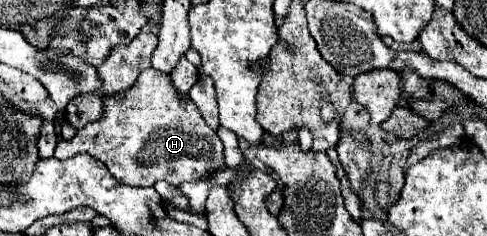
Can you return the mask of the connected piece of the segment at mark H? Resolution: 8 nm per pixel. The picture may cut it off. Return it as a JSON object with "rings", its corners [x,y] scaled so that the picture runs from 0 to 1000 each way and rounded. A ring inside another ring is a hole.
{"rings":[[[316,288],[292,297],[292,314],[279,331],[279,356],[263,381],[209,415],[205,508],[177,525],[156,559],[148,593],[119,593],[111,661],[136,678],[140,661],[152,661],[160,644],[181,644],[193,669],[209,678],[222,720],[263,788],[316,788],[324,763],[341,763],[353,788],[366,788],[378,771],[415,763],[439,720],[460,712],[460,619],[444,551],[435,551],[419,517],[407,449],[390,415],[382,415],[382,398],[357,373],[349,314],[329,314],[329,297]]]}

